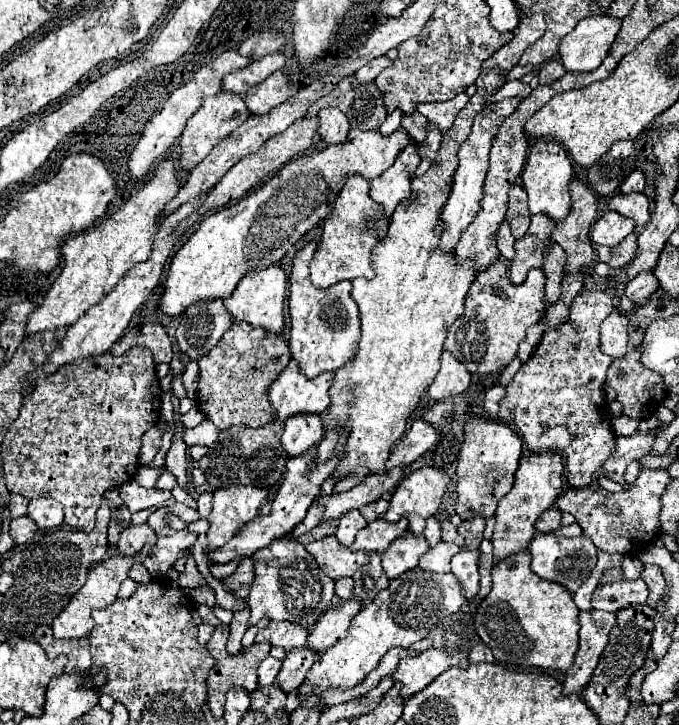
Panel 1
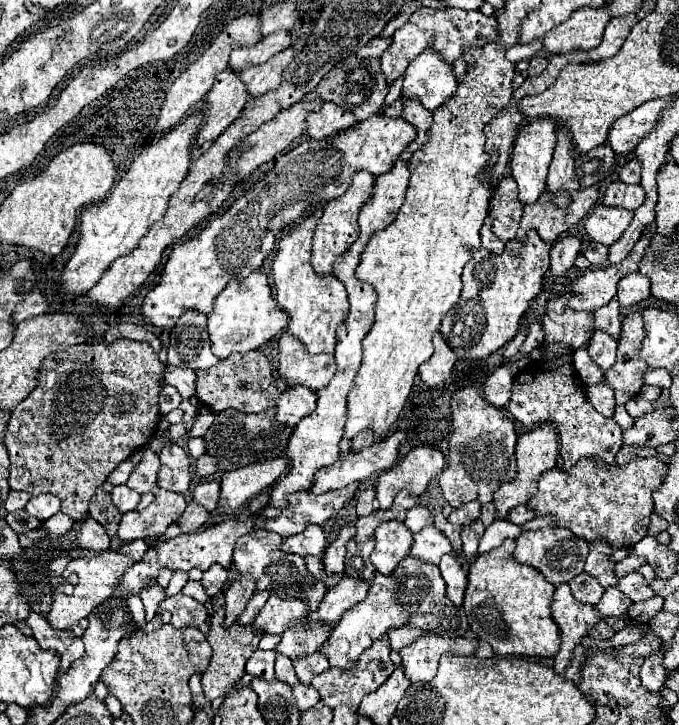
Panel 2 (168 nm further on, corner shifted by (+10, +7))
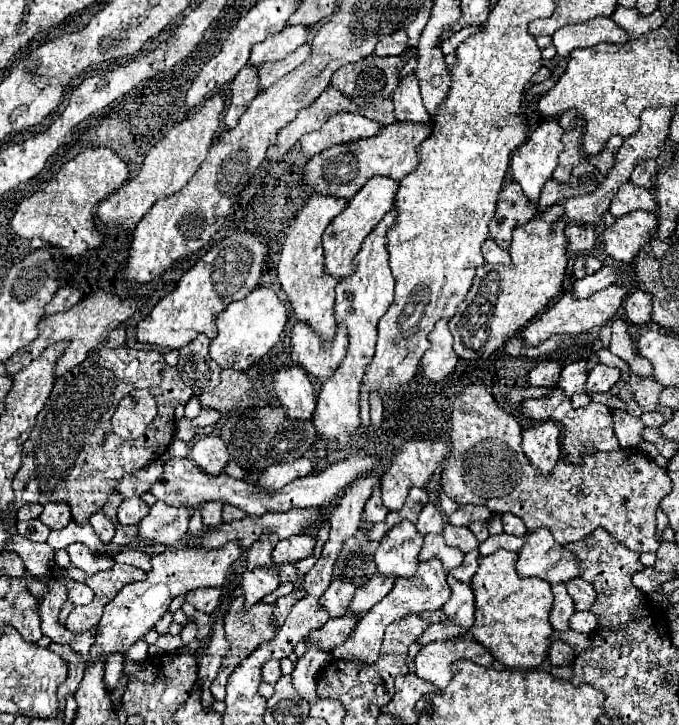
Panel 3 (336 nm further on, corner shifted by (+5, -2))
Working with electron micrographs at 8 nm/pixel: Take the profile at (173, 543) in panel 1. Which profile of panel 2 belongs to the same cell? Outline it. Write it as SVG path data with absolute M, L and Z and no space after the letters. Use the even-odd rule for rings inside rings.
M189 501L187 511L181 515L181 519L177 521L177 525L185 531L185 533L195 533L197 529L201 529L203 525L207 525L211 519L211 513L205 511L205 507L201 507L195 501Z

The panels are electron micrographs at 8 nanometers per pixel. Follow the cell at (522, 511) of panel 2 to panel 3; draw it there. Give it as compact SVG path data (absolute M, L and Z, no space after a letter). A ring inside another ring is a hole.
M504 514L502 524L504 524L506 534L514 534L514 536L524 536L526 534L526 524L516 514Z

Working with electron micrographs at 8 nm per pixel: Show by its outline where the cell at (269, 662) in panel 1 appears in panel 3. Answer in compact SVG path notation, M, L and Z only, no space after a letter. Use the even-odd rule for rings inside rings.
M268 660L268 662L262 666L262 682L274 684L280 676L282 676L282 674L280 674L280 660Z

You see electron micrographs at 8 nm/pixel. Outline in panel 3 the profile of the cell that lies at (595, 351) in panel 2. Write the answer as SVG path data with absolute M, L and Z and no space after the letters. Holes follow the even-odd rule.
M596 364L592 368L592 372L588 374L588 382L586 382L586 392L594 394L594 392L608 392L620 378L620 370L618 368L610 368L606 364Z

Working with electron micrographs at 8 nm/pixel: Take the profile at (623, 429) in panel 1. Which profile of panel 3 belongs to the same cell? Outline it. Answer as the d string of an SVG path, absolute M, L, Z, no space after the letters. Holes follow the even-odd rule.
M616 410L614 412L614 430L616 430L616 438L622 448L638 448L642 442L644 424L640 422L640 418L630 416L626 410Z

